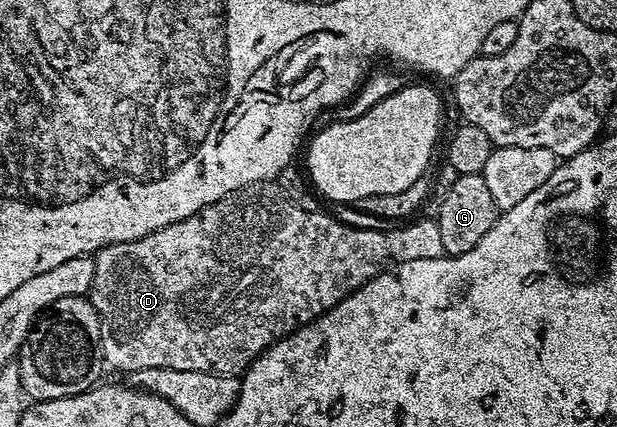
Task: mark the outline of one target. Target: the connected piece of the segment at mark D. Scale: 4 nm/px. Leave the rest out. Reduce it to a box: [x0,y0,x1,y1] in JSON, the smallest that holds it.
[90,183,389,377]

